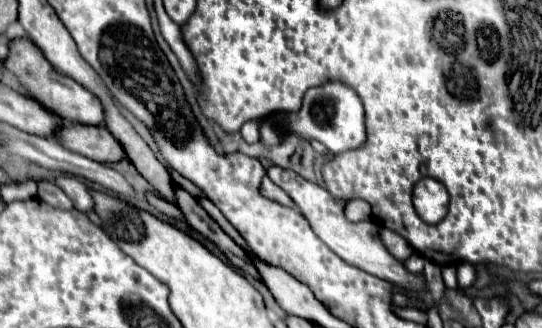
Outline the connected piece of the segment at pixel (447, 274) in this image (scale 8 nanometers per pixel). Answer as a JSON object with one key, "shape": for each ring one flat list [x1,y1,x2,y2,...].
{"shape":[[446,265,443,266,442,269,442,277,445,285,449,289,460,289,458,282,457,282,457,270,455,266]]}

